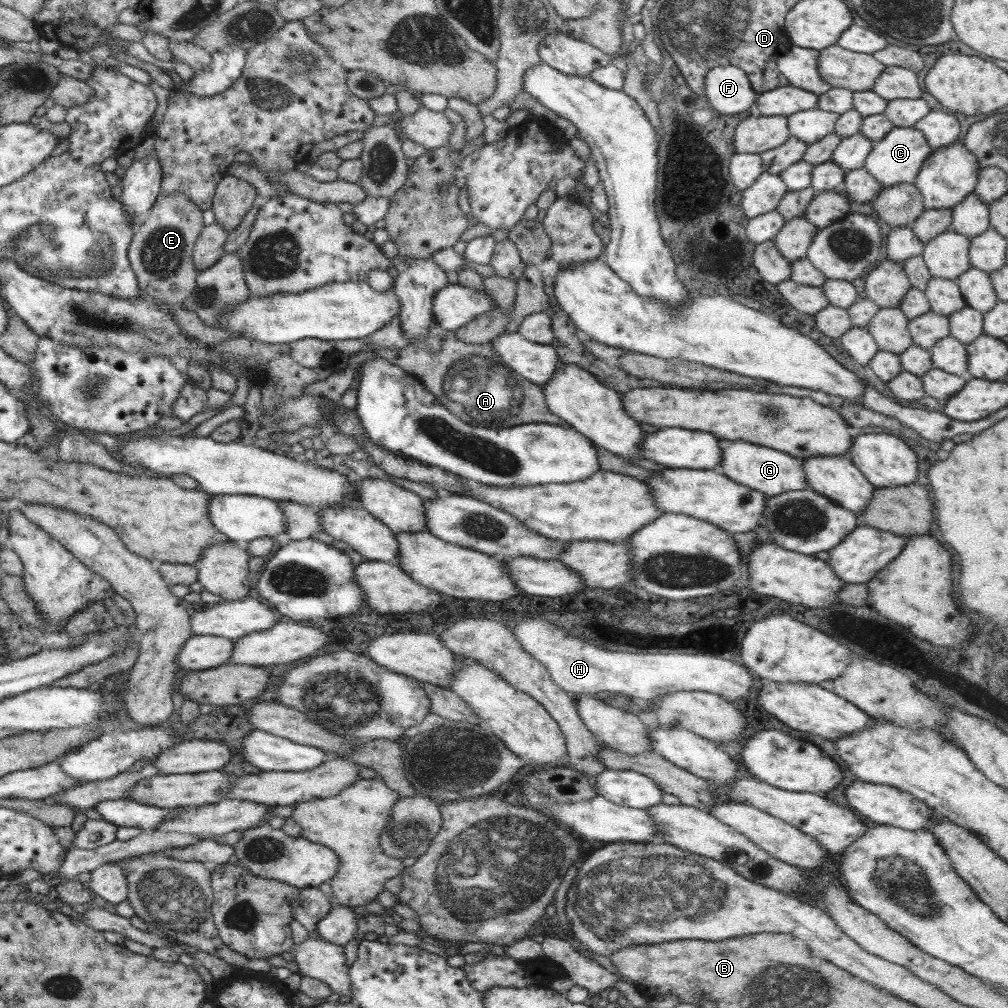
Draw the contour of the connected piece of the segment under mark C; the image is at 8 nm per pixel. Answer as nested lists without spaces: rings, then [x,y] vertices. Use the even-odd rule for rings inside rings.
[[[894,127],[882,140],[877,140],[872,145],[864,167],[883,187],[892,187],[901,183],[914,184],[920,167],[933,151],[926,137],[914,127]]]

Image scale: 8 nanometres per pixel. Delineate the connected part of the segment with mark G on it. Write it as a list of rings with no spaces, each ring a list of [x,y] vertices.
[[[719,439],[719,443],[722,457],[720,457],[721,464],[718,470],[734,482],[747,486],[749,489],[758,490],[767,498],[791,490],[808,488],[802,468],[802,459],[797,459],[784,451],[774,450],[772,447],[746,441]]]

